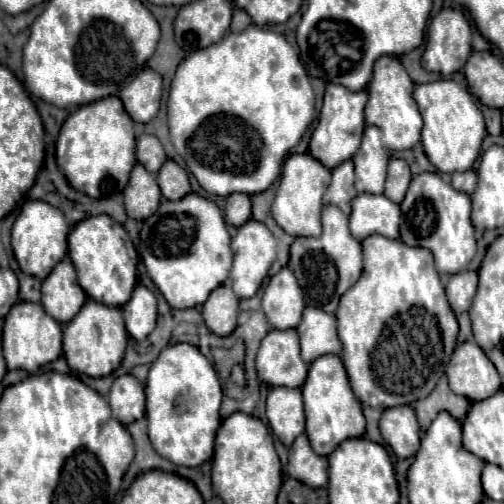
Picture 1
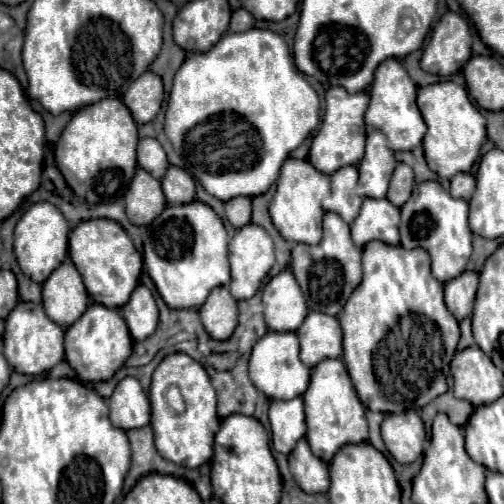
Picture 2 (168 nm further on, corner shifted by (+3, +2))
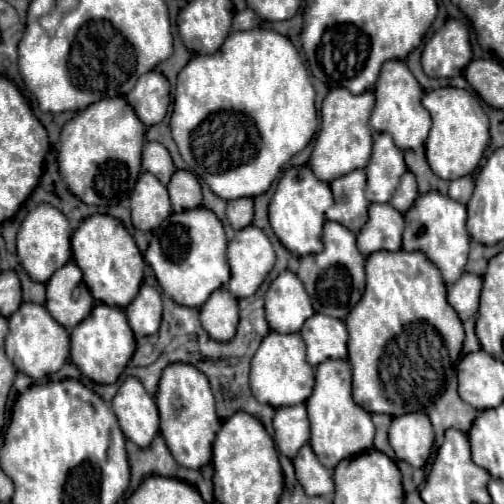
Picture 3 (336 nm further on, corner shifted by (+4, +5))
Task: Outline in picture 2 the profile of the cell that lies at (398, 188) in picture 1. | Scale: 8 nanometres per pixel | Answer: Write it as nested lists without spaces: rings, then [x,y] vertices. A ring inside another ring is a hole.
[[[398,164],[394,170],[394,176],[390,180],[388,200],[400,208],[408,200],[408,196],[412,194],[412,186],[414,186],[412,168],[408,164]]]

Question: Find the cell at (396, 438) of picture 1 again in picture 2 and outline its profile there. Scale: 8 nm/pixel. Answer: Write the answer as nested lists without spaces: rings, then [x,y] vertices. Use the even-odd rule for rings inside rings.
[[[416,410],[388,414],[382,424],[382,438],[400,464],[412,464],[424,450],[426,428]]]

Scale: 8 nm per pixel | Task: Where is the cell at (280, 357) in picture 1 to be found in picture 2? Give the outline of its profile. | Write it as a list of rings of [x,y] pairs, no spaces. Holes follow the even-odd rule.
[[[266,332],[250,356],[250,380],[270,400],[292,400],[302,396],[310,382],[310,368],[298,358],[298,336],[294,332]]]

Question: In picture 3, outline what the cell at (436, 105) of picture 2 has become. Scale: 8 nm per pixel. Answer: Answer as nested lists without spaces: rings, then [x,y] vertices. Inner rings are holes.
[[[443,87],[443,89],[427,91],[423,97],[423,107],[431,113],[433,119],[433,127],[425,143],[431,171],[441,179],[471,175],[479,165],[483,151],[489,143],[489,117],[479,105],[479,99],[477,97],[473,99],[473,95],[465,89]]]

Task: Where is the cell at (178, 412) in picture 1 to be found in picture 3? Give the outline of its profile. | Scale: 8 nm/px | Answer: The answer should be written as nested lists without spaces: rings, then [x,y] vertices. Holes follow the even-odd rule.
[[[171,363],[163,369],[155,401],[161,417],[161,435],[173,459],[189,469],[201,469],[207,465],[213,455],[213,439],[221,427],[221,419],[215,413],[215,399],[209,379],[189,363]]]

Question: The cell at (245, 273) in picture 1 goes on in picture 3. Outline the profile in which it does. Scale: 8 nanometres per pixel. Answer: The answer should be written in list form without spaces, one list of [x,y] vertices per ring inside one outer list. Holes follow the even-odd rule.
[[[249,225],[249,227],[237,231],[237,235],[229,241],[227,259],[229,259],[229,267],[231,267],[229,289],[237,299],[241,299],[241,297],[251,297],[259,289],[263,279],[275,265],[275,251],[271,247],[269,237],[259,227]]]

